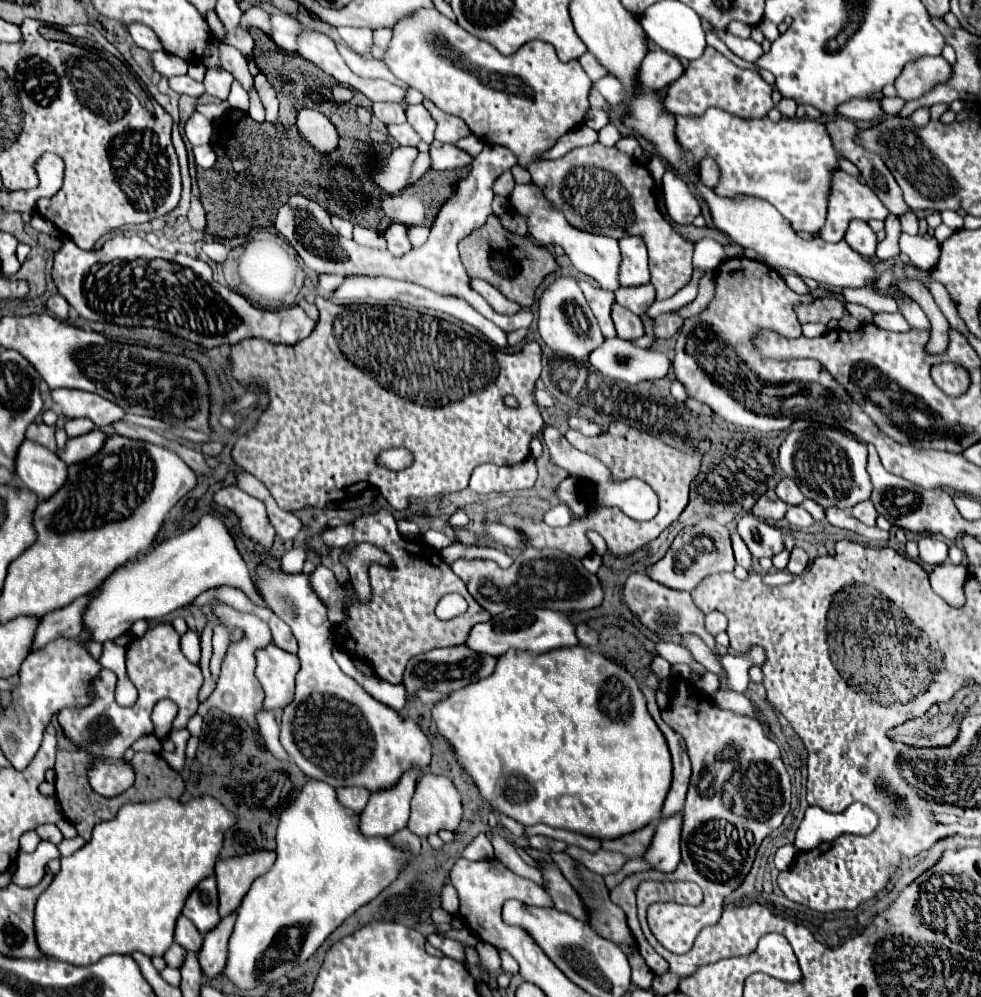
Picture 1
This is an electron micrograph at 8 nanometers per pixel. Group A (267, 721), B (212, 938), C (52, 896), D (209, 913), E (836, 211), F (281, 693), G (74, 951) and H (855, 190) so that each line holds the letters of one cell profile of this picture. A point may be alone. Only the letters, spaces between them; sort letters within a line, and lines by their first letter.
A
B
C G
D
E H
F

